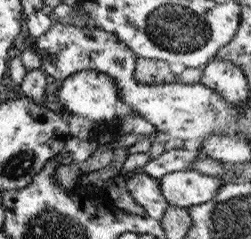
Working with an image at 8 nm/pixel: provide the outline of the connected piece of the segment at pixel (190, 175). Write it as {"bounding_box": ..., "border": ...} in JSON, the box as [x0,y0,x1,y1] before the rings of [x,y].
{"bounding_box":[159,170,225,208],"border":[[[191,170],[167,173],[159,181],[163,198],[179,208],[192,207],[214,199],[219,187],[225,184],[221,177]]]}

